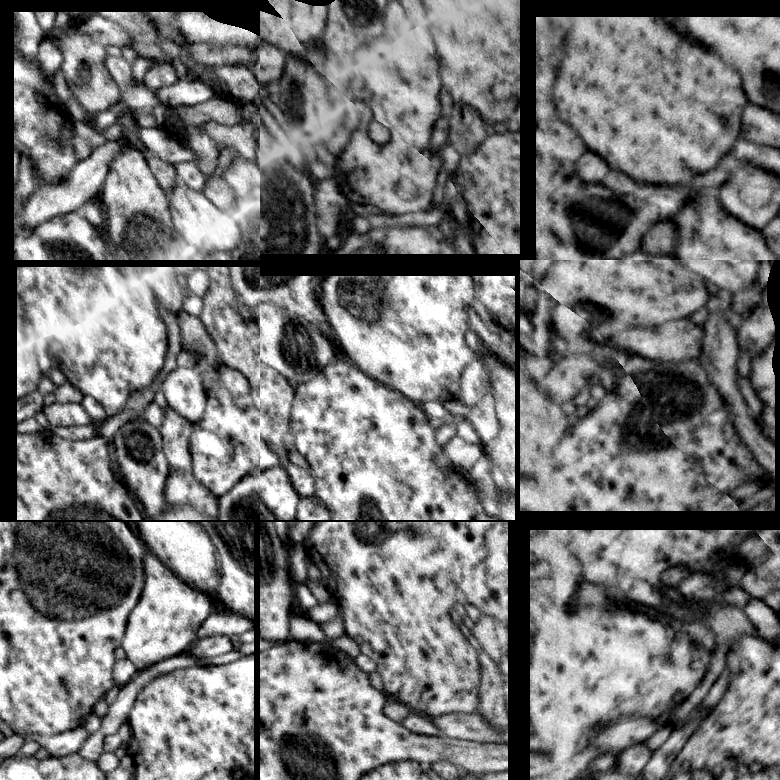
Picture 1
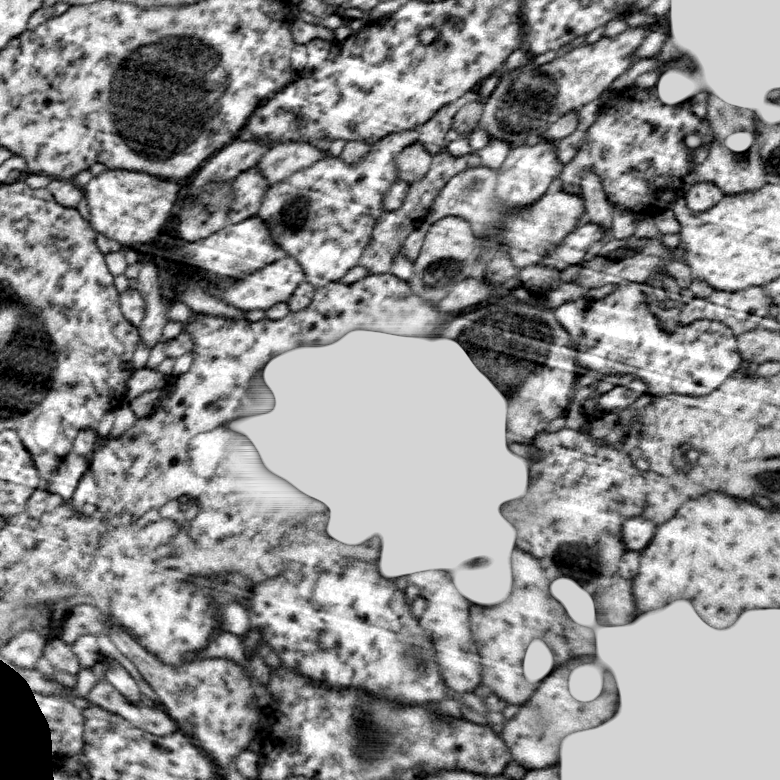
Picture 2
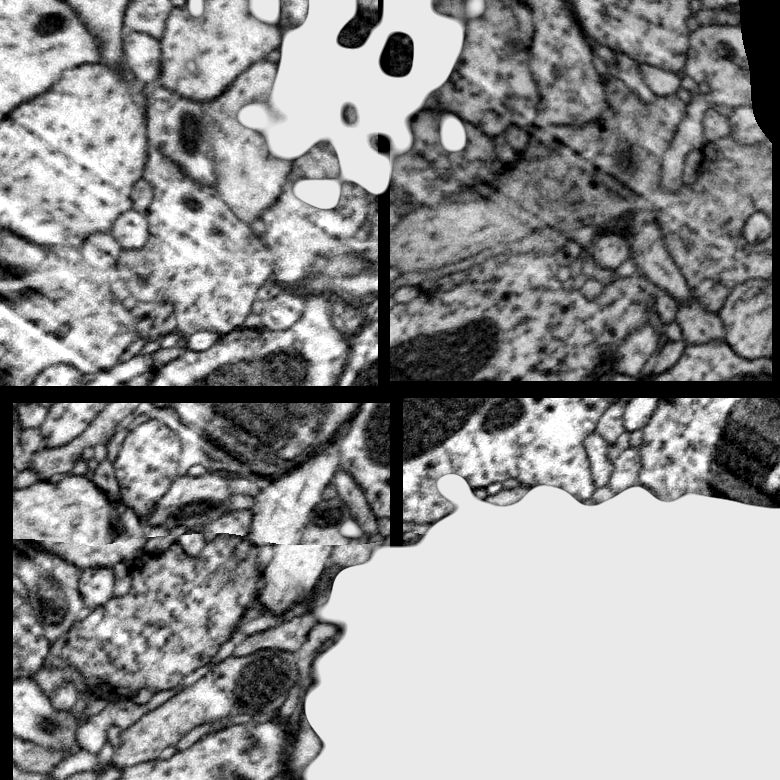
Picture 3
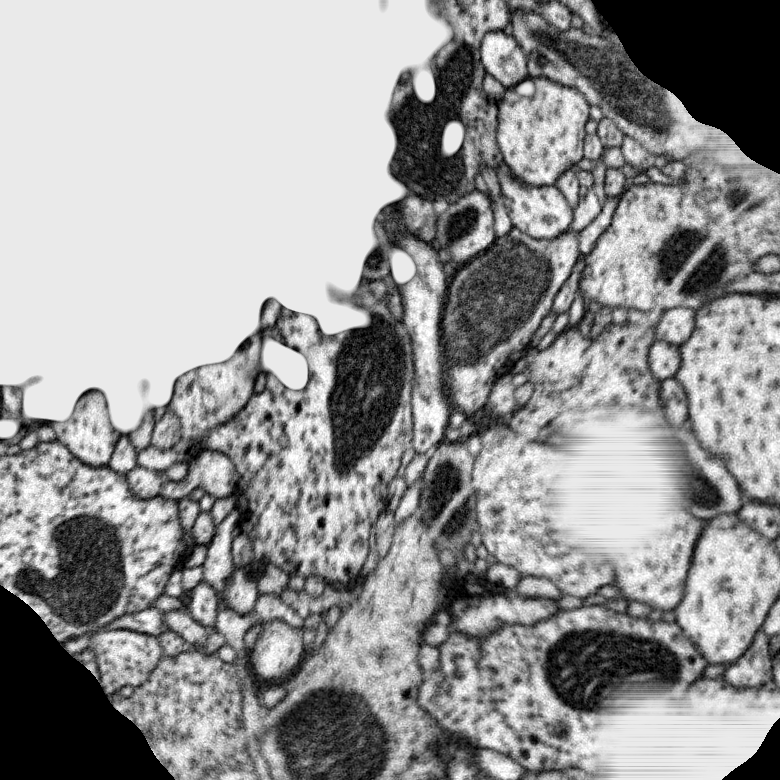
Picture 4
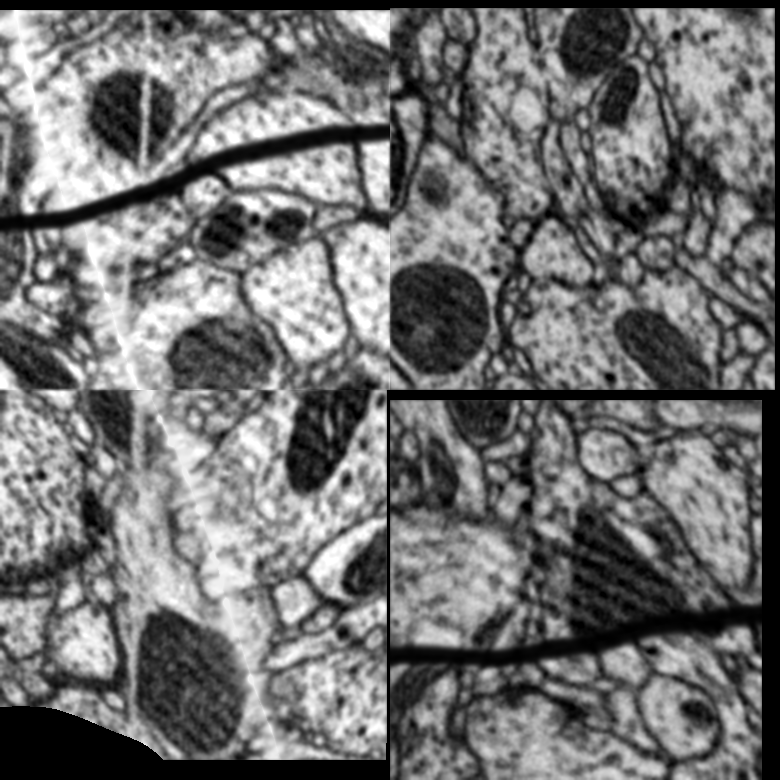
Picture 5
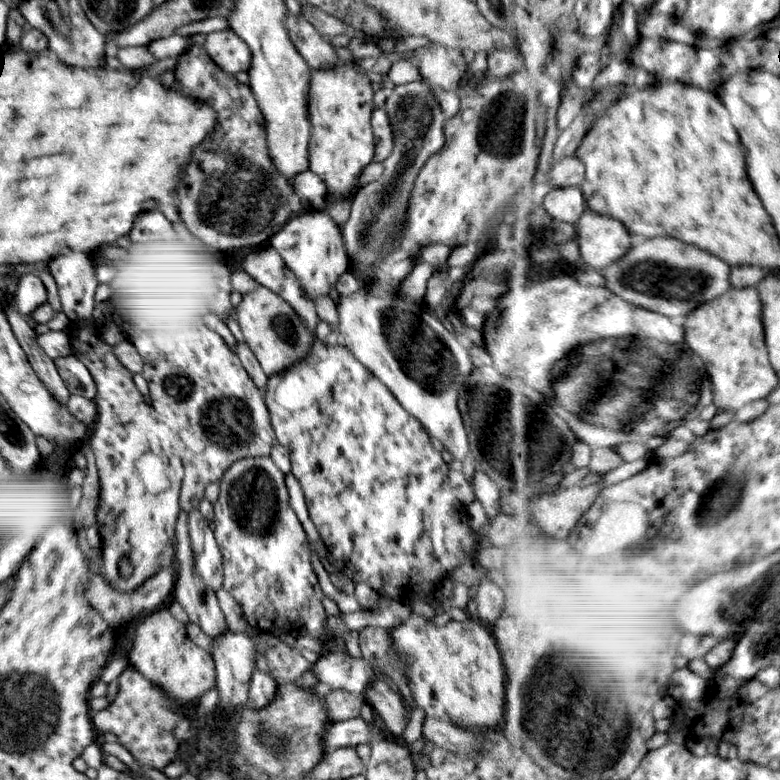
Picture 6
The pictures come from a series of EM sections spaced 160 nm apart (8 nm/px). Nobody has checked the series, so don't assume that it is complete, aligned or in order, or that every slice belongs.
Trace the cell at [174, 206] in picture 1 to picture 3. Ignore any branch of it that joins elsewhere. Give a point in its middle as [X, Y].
[302, 554]

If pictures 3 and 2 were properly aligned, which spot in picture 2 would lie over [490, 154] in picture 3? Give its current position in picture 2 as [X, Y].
[278, 624]

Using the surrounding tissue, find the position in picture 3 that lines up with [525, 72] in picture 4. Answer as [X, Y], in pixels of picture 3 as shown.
[83, 573]

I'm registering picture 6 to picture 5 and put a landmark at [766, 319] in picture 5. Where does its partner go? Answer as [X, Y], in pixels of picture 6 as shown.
[392, 712]

